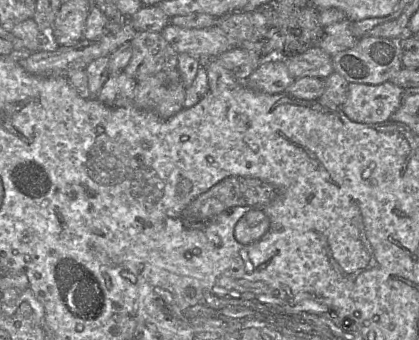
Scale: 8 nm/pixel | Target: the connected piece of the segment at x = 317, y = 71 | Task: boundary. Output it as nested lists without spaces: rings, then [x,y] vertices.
[[[318,46],[304,53],[285,57],[284,61],[294,79],[303,77],[325,79],[334,72],[332,56]]]

